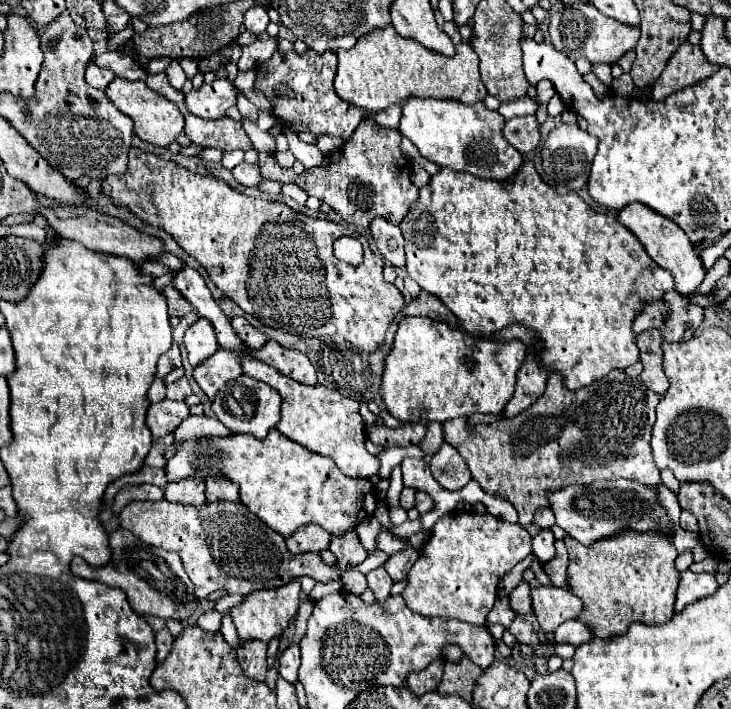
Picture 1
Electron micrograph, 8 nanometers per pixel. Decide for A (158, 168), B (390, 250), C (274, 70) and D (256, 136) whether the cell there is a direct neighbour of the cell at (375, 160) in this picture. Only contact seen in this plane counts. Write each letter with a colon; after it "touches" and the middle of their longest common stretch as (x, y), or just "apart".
A: touches (352, 227)
B: touches (384, 219)
C: touches (375, 122)
D: touches (266, 153)

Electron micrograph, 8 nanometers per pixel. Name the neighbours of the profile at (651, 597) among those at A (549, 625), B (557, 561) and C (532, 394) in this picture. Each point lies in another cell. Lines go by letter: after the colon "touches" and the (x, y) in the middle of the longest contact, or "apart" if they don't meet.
A: touches (579, 598)
B: touches (567, 563)
C: apart

